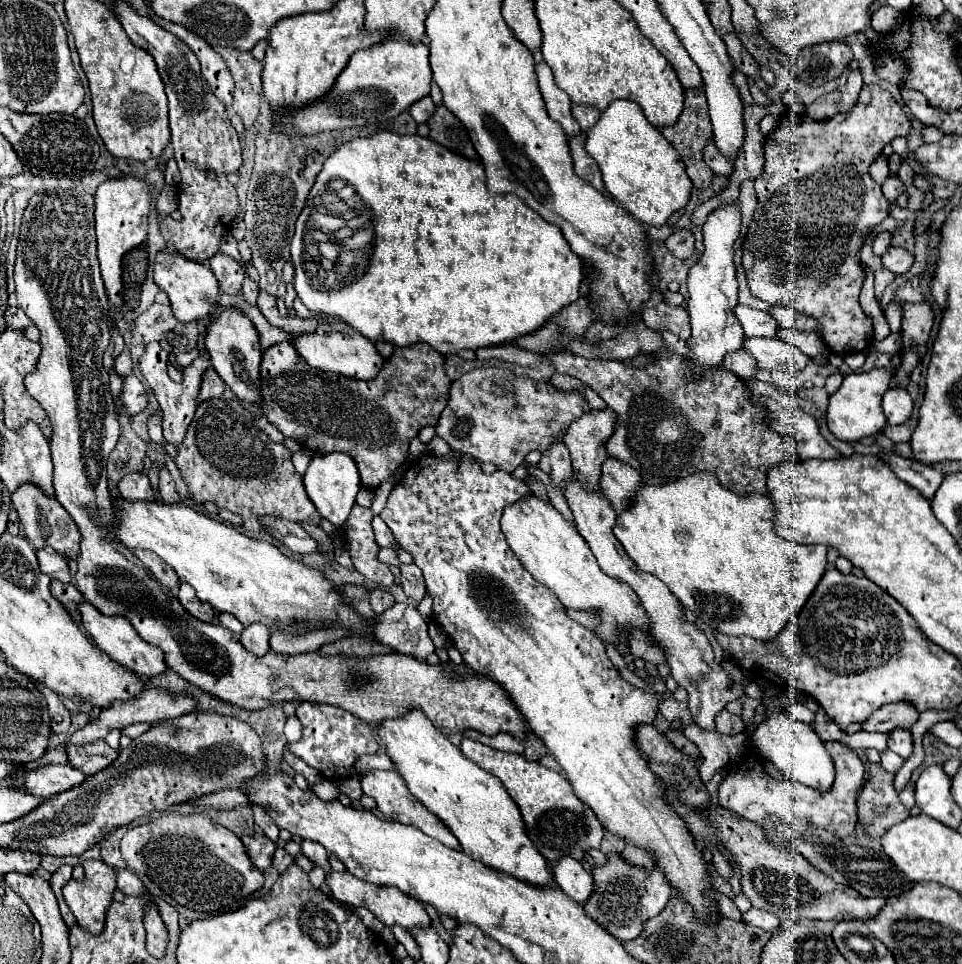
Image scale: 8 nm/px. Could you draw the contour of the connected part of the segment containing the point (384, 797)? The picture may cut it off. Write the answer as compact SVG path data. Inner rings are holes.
M370 771L370 773L364 773L360 777L360 787L362 787L362 793L376 799L376 805L378 805L378 811L388 819L388 821L398 821L398 823L404 823L404 825L410 825L410 827L416 827L420 829L422 833L426 833L428 837L444 843L446 847L450 849L458 849L460 843L458 839L448 831L448 827L444 823L440 823L440 819L436 819L436 815L432 815L412 793L410 789L406 787L402 775L398 771Z

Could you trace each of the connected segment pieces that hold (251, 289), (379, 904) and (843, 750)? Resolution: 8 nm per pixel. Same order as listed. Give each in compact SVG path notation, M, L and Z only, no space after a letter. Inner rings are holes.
M244 261L242 263L242 269L244 269L244 283L242 283L242 295L246 295L246 299L256 305L256 295L258 295L258 283L254 279L250 279L248 275L248 267L252 267L250 261Z
M332 871L326 877L326 885L330 887L332 897L336 897L342 903L350 903L354 907L370 909L388 927L400 925L404 929L412 929L412 927L426 927L426 925L430 925L430 917L424 911L424 905L413 897L404 895L402 891L396 891L396 887L374 887L372 883L364 883L362 879L354 879L354 875L348 873L348 871L344 871L344 873Z
M824 741L824 747L836 769L836 779L828 791L790 781L784 773L774 769L772 763L760 757L752 745L748 745L742 759L722 771L724 777L718 785L718 803L724 809L760 825L766 841L778 849L782 849L788 839L806 833L810 827L822 827L838 839L848 837L856 829L856 801L864 785L864 763L840 741Z

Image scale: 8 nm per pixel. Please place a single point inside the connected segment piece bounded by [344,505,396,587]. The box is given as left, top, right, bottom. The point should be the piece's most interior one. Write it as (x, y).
(357, 529)

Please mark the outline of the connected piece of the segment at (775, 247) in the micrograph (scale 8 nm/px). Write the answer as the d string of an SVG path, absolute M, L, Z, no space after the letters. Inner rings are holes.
M864 85L856 105L846 113L836 113L828 121L812 121L808 115L782 113L776 131L764 143L764 171L754 181L758 205L742 243L742 267L746 281L758 299L774 307L790 307L818 323L816 335L836 355L850 355L868 349L874 341L872 321L860 309L858 295L866 279L860 265L860 249L872 227L888 217L888 201L876 181L868 175L870 163L894 137L906 137L910 119L902 107L880 85Z

